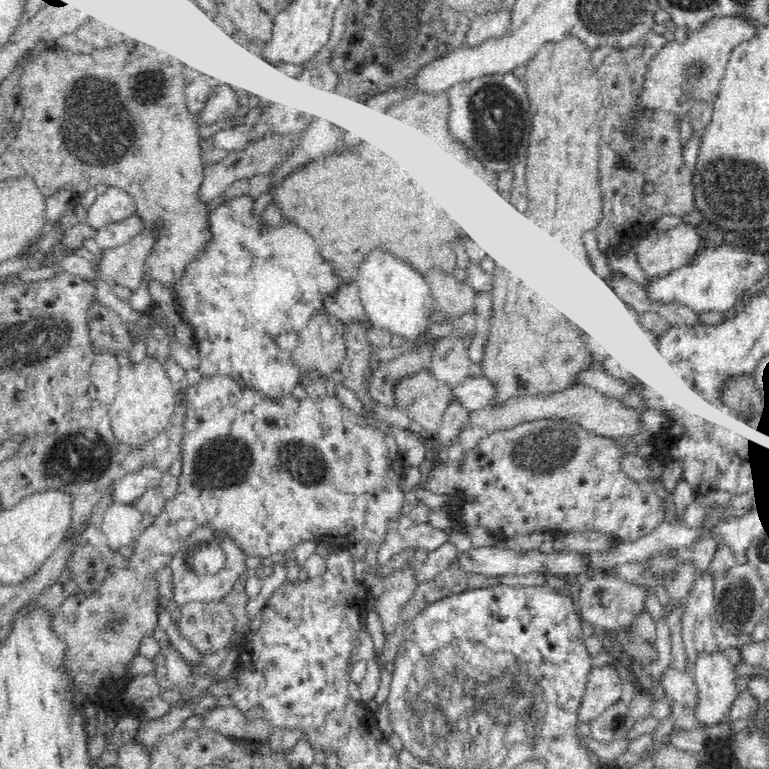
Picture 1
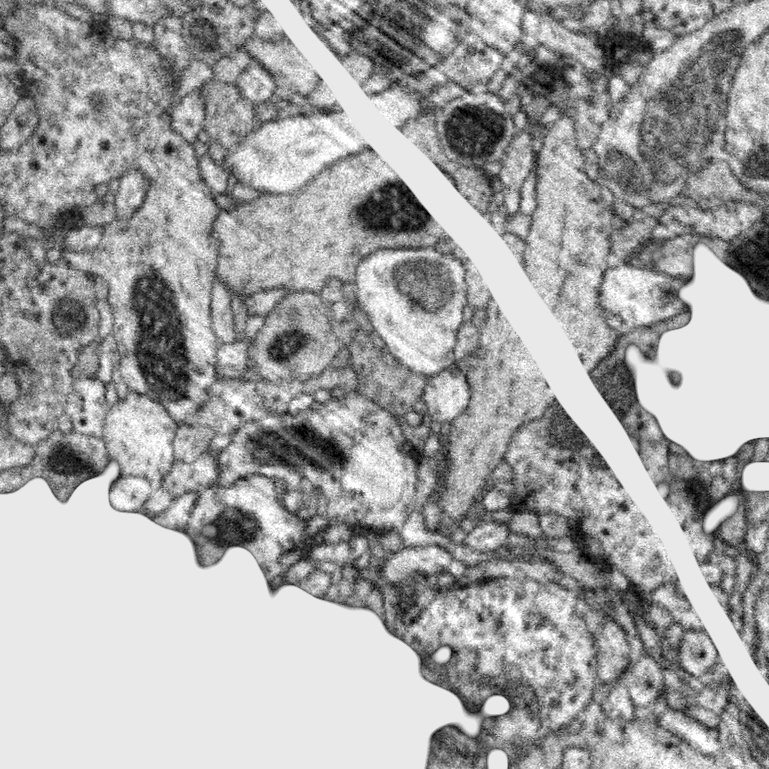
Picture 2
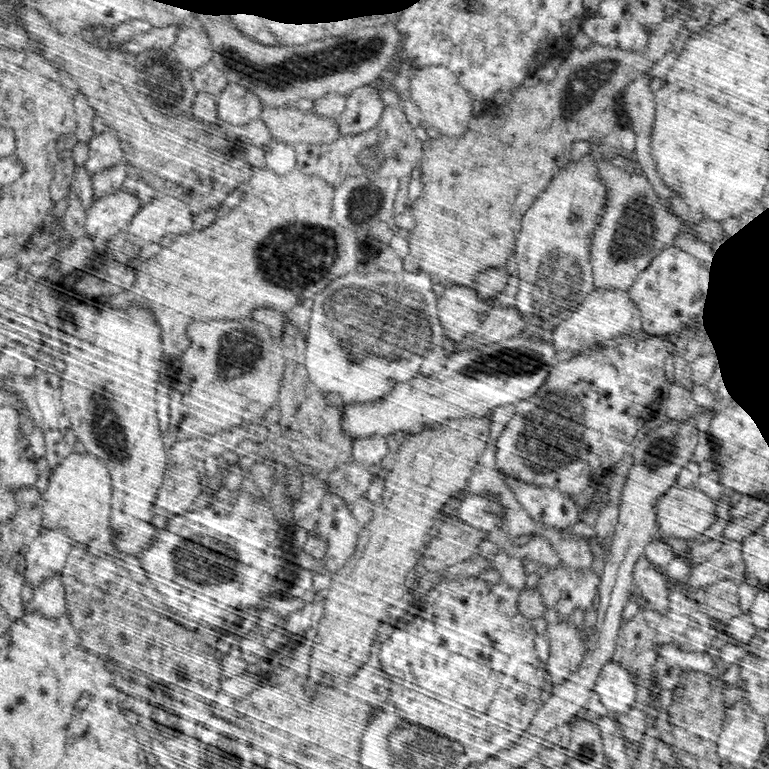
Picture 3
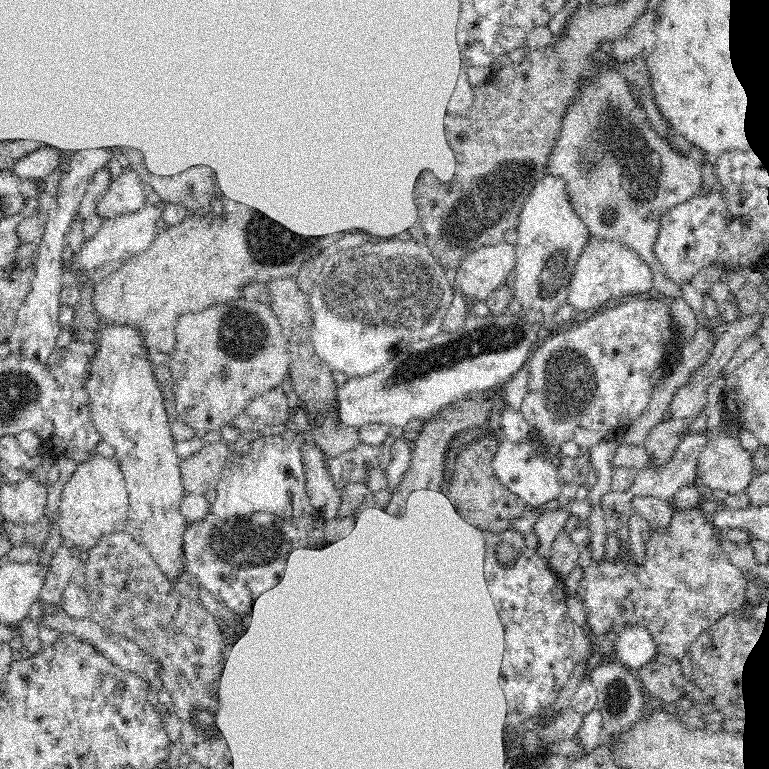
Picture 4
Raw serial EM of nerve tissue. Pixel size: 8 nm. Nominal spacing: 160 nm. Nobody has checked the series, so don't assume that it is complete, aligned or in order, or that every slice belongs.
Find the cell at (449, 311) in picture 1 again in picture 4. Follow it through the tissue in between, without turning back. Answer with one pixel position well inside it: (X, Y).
(484, 270)

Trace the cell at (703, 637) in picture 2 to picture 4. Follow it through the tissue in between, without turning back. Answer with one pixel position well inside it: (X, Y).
(636, 649)

